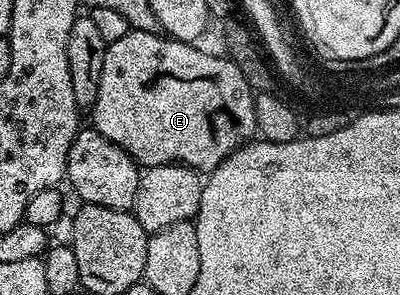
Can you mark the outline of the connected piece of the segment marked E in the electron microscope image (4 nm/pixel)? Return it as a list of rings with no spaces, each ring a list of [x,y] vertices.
[[[133,30],[126,32],[124,38],[107,44],[104,54],[104,70],[100,70],[100,90],[96,90],[96,102],[92,106],[94,131],[100,133],[104,138],[108,138],[108,142],[123,148],[135,162],[146,168],[159,167],[162,164],[184,164],[187,168],[195,169],[202,174],[213,172],[216,166],[220,166],[220,162],[227,160],[255,135],[257,126],[254,113],[255,93],[251,91],[244,74],[233,61],[225,55],[213,56],[210,52],[201,52],[200,49],[194,47],[198,46],[185,40],[171,40],[156,32],[136,32]]]

